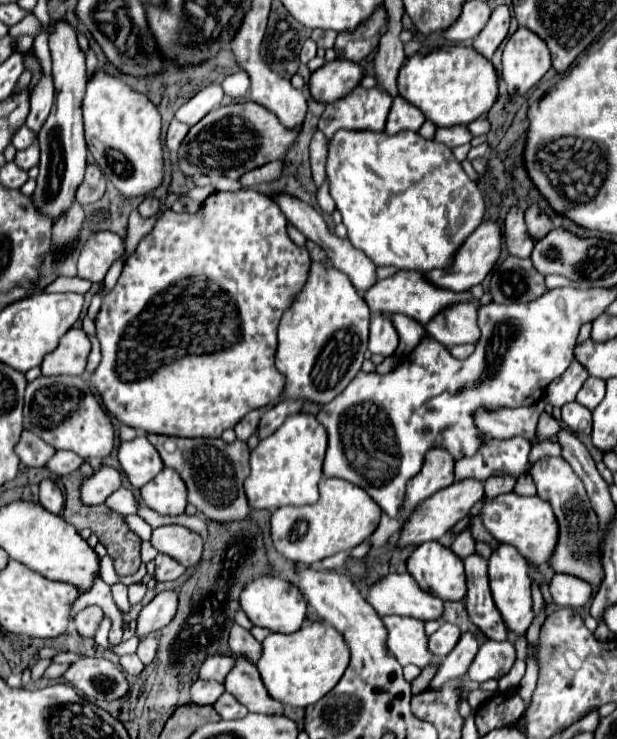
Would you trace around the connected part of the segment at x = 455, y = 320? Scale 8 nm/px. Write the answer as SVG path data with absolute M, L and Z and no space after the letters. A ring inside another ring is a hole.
M471 302L453 304L437 314L425 330L445 348L455 344L477 344L481 338L481 330L477 326L477 306Z

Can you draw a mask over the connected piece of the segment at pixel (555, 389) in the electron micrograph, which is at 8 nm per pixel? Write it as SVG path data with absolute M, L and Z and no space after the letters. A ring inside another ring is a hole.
M573 360L565 374L559 380L553 380L551 386L545 390L545 402L559 408L565 406L567 402L573 402L587 376L589 376L587 370L577 360Z

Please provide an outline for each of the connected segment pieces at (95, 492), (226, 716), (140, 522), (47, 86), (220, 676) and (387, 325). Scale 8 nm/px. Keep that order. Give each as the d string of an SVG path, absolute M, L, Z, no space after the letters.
M103 466L93 474L93 478L87 478L81 486L81 500L89 506L103 504L115 490L121 488L121 472L111 466Z
M225 692L225 694L213 704L213 708L219 712L219 716L221 716L223 720L237 720L237 718L247 716L247 712L249 712L249 710L245 710L245 706L241 706L229 692Z
M127 515L125 521L129 524L130 530L135 532L143 541L150 541L152 527L138 515Z
M43 74L41 80L35 84L33 92L31 92L31 112L27 118L27 126L33 132L39 132L45 118L49 116L49 110L55 102L55 86L53 86L53 76L51 74Z
M215 654L211 658L207 658L201 666L199 678L201 680L217 680L217 682L225 682L225 676L229 674L229 670L235 666L235 658L233 656L223 656L223 654Z
M375 314L371 318L371 334L369 334L369 350L371 354L381 354L383 358L389 358L395 354L399 344L397 332L393 330L393 324L387 316Z

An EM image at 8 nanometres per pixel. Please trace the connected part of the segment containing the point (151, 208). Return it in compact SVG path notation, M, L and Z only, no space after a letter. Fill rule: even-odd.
M145 198L141 204L139 204L139 214L141 214L141 218L151 218L151 216L155 216L155 212L159 210L159 200L155 200L155 198Z

